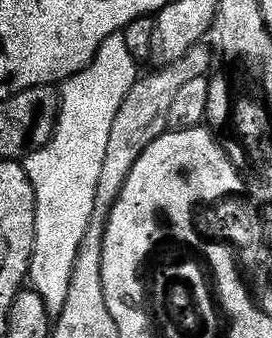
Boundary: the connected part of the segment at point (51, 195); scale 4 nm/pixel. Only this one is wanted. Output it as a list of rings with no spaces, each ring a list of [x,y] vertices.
[[[121,34],[107,38],[87,68],[62,81],[58,124],[54,127],[52,138],[45,146],[34,148],[25,157],[26,173],[36,190],[36,242],[28,284],[40,294],[40,298],[44,298],[44,306],[48,306],[51,317],[61,315],[64,302],[68,302],[68,286],[72,286],[72,270],[76,266],[76,256],[80,254],[80,242],[84,242],[84,234],[88,234],[92,210],[96,206],[96,185],[100,182],[112,122],[116,122],[116,114],[120,106],[124,106],[128,90],[132,90],[134,83],[140,79],[138,68],[139,61],[132,58],[128,42],[124,42]]]

